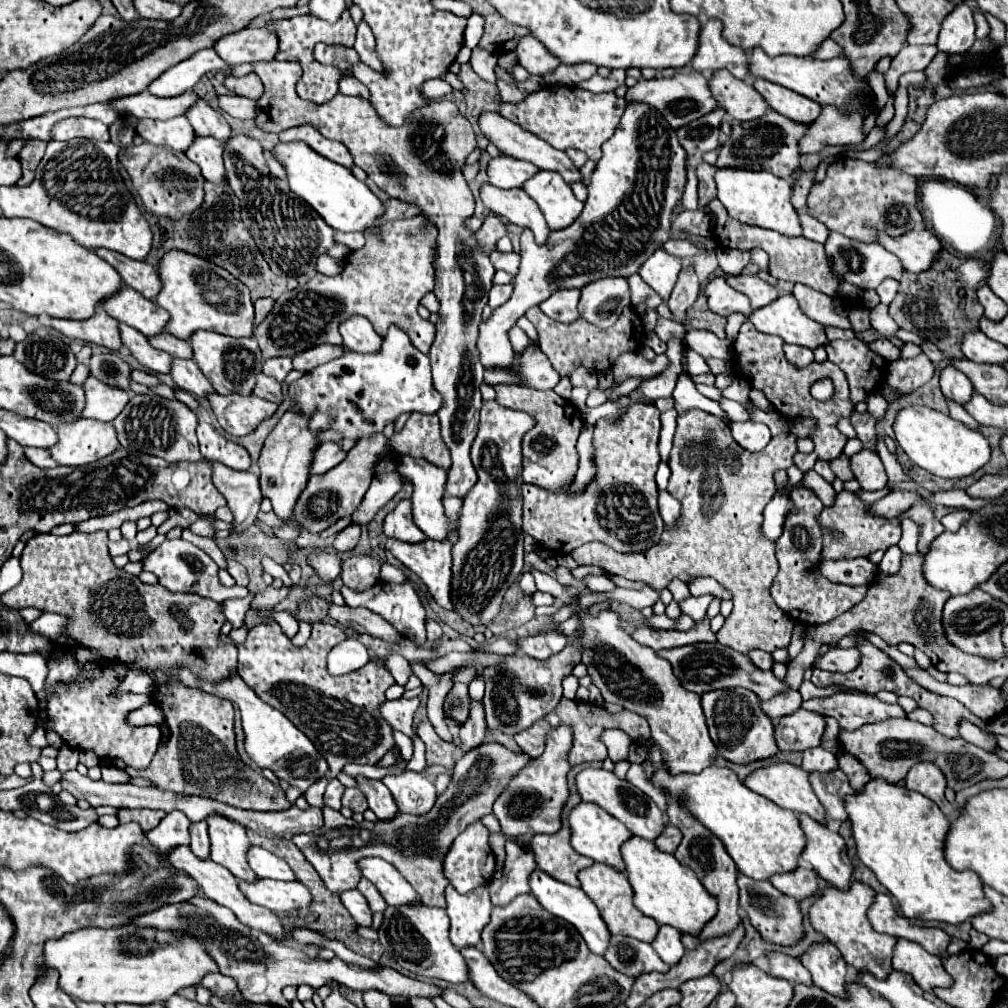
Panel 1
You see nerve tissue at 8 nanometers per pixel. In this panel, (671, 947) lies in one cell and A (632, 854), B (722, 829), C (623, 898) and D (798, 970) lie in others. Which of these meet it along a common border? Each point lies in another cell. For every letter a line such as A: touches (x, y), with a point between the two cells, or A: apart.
A: touches (671, 927)
B: apart
C: touches (656, 935)
D: apart

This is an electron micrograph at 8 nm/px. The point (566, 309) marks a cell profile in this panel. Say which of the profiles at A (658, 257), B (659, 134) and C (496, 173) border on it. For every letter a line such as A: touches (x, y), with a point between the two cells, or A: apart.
A: apart
B: touches (559, 289)
C: apart

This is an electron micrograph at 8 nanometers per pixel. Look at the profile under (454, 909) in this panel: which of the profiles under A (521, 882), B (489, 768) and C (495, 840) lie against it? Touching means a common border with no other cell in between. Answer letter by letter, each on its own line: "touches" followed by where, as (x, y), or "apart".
A: touches (489, 895)
B: touches (445, 897)
C: apart

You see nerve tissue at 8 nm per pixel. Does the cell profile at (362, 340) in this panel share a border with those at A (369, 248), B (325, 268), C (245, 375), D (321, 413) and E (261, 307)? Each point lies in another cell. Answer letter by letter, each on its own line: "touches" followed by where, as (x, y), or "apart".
A: touches (366, 320)
B: apart
C: apart
D: touches (366, 353)
E: apart

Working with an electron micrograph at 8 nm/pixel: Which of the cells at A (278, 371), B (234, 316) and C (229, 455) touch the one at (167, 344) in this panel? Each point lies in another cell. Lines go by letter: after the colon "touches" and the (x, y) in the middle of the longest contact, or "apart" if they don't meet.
A: apart
B: touches (177, 337)
C: apart

